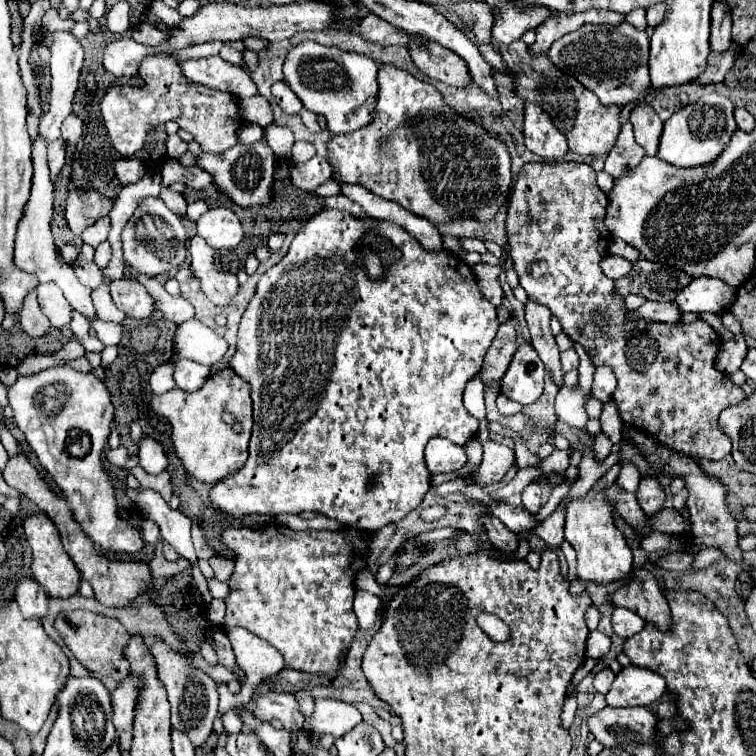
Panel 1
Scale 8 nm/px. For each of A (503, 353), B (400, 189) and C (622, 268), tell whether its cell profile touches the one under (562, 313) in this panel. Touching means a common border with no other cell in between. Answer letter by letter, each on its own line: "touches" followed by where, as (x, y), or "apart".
A: apart
B: touches (510, 190)
C: touches (601, 268)

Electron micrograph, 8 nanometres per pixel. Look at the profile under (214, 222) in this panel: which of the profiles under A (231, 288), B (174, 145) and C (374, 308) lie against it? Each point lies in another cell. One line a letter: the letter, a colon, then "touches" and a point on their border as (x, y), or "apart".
A: touches (205, 242)
B: apart
C: apart

